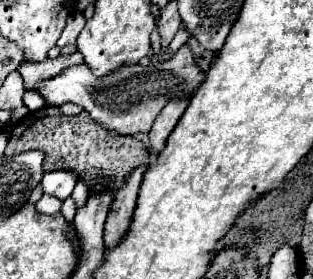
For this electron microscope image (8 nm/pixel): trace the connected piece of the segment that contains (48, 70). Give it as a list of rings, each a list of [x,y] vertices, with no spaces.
[[[79,52],[75,54],[69,54],[69,56],[57,56],[57,58],[47,58],[45,62],[23,62],[21,68],[19,68],[19,74],[23,76],[25,80],[25,88],[27,90],[33,90],[41,80],[49,80],[53,78],[59,70],[67,68],[67,66],[73,66],[73,64],[81,64],[83,62],[83,56]]]

